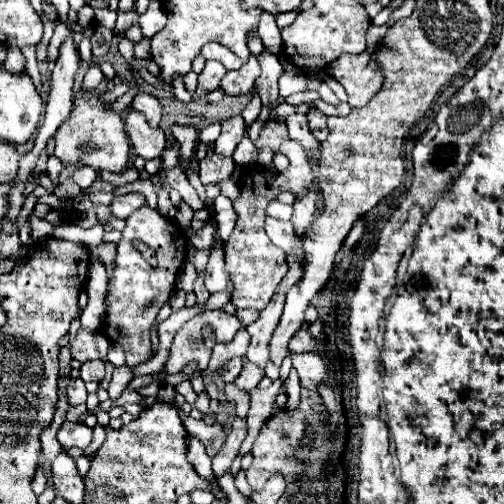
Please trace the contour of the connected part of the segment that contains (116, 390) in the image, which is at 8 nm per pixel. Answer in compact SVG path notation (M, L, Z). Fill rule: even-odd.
M114 368L114 376L110 380L110 386L108 386L108 394L110 394L110 400L116 400L122 390L128 386L128 382L134 378L132 370L130 368Z

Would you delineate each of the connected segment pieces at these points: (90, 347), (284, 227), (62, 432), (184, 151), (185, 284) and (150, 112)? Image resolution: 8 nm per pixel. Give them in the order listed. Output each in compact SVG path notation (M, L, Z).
M78 330L76 338L68 344L70 354L78 362L88 362L88 360L98 360L98 350L94 346L94 334L88 330Z
M268 216L266 218L266 234L288 256L296 254L296 258L300 260L300 266L304 266L304 252L302 252L300 240L296 238L296 232L294 232L292 222L282 222L282 220L276 220L276 218L270 218Z
M64 422L62 428L58 430L58 442L68 448L86 448L92 442L92 430L86 424L76 424L76 422Z
M172 124L170 130L174 138L180 142L180 156L184 158L184 162L190 162L194 156L194 148L198 144L198 130L186 124Z
M185 261L179 268L176 278L176 287L182 289L187 294L193 292L194 282L197 278L197 272L194 265Z
M138 92L138 94L134 96L134 100L132 100L130 106L132 106L132 110L142 112L142 114L146 116L146 122L148 122L152 128L158 128L160 118L162 118L162 106L160 106L160 102L158 102L154 96L150 96L150 94L146 94L146 92Z

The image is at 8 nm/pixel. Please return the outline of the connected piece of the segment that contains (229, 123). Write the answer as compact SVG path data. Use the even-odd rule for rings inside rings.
M234 116L234 118L224 120L222 122L222 132L220 132L218 140L216 140L216 154L232 156L238 142L242 140L242 128L244 128L242 116Z

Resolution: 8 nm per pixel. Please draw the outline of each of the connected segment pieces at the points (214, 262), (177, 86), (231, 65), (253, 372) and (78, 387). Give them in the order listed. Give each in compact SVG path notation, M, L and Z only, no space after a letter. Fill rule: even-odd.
M214 246L208 266L206 266L206 288L208 292L220 292L228 286L228 274L224 270L224 252L222 246Z
M175 75L173 78L172 92L175 96L182 102L189 102L192 99L192 96L185 89L183 79L179 75Z
M208 44L208 46L204 46L202 56L204 56L206 60L216 60L216 62L220 62L226 70L238 70L238 68L242 66L240 58L236 58L226 46L220 46L220 44Z
M244 362L244 368L242 368L240 376L234 380L234 384L236 384L240 390L248 392L248 390L252 390L252 388L258 386L258 380L262 380L260 368L256 368L252 362Z
M72 378L68 382L68 398L70 398L70 404L72 406L78 406L78 404L84 404L86 402L86 386L82 382L82 378Z

